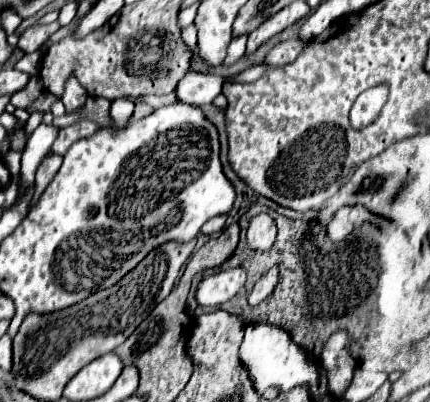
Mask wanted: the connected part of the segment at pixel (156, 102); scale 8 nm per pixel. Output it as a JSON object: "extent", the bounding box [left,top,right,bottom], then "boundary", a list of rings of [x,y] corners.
{"extent":[125,91,177,109],"boundary":[[[177,91],[171,92],[171,94],[164,95],[164,96],[140,96],[140,97],[125,97],[126,99],[130,100],[134,104],[138,103],[139,101],[144,101],[146,104],[152,106],[154,109],[160,108],[161,106],[169,105],[177,100]]]}

